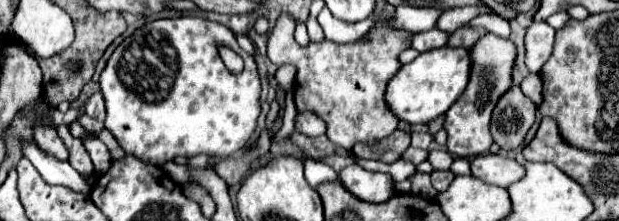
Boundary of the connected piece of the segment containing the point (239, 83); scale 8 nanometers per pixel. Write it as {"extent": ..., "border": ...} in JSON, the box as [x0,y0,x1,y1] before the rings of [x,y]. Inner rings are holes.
{"extent":[99,16,261,166],"border":[[[199,16],[163,18],[137,28],[111,54],[105,70],[99,76],[99,86],[107,106],[105,128],[117,138],[119,146],[127,154],[133,154],[151,166],[163,166],[179,156],[231,156],[247,146],[261,114],[261,80],[255,58],[239,48],[233,32],[227,26]],[[219,44],[225,44],[243,56],[245,68],[241,74],[231,74],[225,68],[221,56],[217,54]]]}

